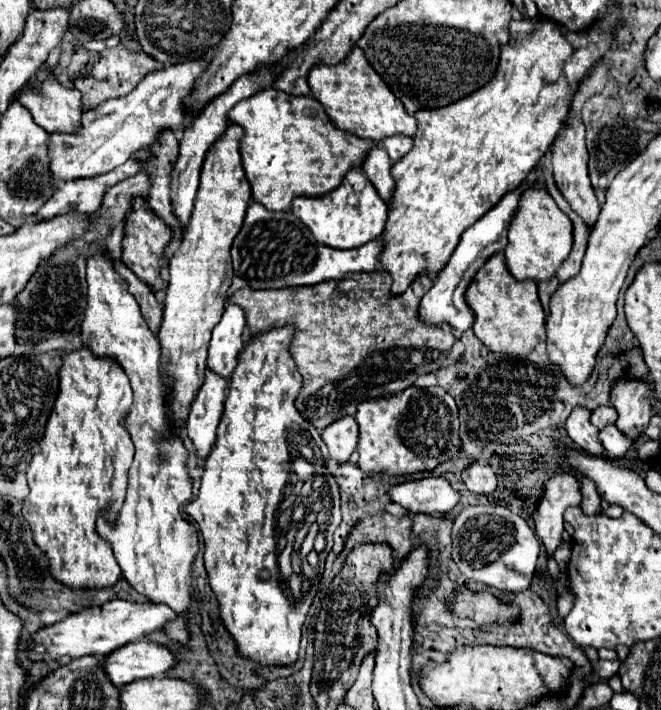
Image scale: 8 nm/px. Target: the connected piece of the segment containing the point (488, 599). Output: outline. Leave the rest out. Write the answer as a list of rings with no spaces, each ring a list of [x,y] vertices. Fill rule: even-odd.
[[[460,590],[456,596],[456,600],[452,600],[452,610],[458,616],[466,616],[476,620],[478,624],[508,624],[510,620],[518,618],[518,610],[508,606],[508,604],[500,604],[492,594],[488,592],[468,592],[468,590]]]

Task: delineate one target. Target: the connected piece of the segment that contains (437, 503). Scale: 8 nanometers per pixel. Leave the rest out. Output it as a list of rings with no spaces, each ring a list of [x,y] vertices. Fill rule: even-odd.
[[[432,476],[396,484],[388,490],[388,496],[392,498],[392,502],[400,504],[412,514],[446,514],[460,500],[460,494],[450,486],[448,480]]]

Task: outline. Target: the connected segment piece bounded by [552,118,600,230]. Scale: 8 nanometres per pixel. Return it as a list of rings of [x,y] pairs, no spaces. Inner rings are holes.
[[[572,118],[566,122],[566,130],[554,140],[552,144],[552,170],[554,170],[554,180],[560,190],[560,194],[568,200],[572,210],[590,226],[594,228],[598,216],[600,216],[600,202],[596,198],[596,192],[592,188],[590,176],[588,176],[588,150],[584,142],[584,124],[578,118]]]

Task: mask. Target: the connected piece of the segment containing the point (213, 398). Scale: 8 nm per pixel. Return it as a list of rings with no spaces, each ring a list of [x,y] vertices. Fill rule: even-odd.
[[[206,368],[204,384],[198,390],[196,400],[192,402],[186,434],[194,442],[196,454],[206,458],[216,442],[216,428],[224,410],[228,380],[224,376]]]

